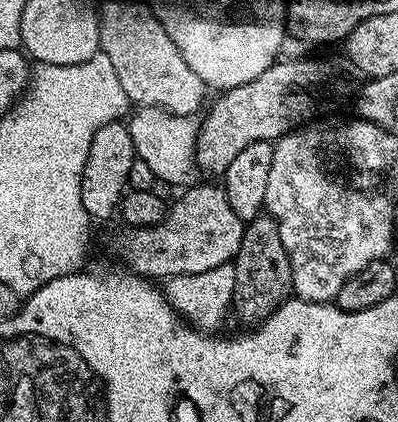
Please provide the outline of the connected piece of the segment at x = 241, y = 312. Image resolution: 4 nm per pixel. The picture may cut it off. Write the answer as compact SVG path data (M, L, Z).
M262 214L246 223L243 241L231 265L235 272L231 307L233 314L247 325L244 327L255 328L269 319L283 302L288 301L292 293L290 260L286 248L283 247L283 240L280 239L278 225L272 217Z

